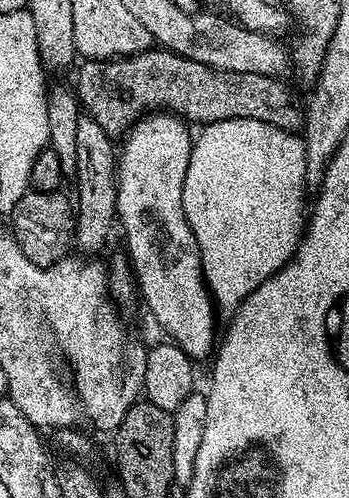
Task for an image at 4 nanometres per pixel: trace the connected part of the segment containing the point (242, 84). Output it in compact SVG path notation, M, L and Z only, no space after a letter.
M150 47L135 57L114 57L107 61L85 59L80 63L81 66L76 66L75 86L80 108L112 139L128 134L150 111L169 110L186 122L201 121L202 126L227 119L259 119L277 131L297 131L303 125L302 106L297 106L284 80L276 77L212 69L160 47Z

